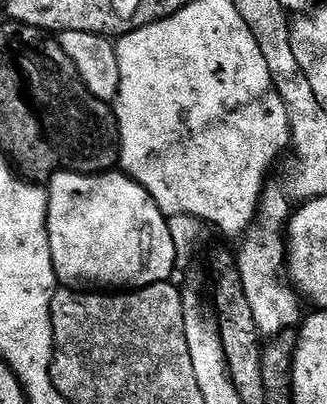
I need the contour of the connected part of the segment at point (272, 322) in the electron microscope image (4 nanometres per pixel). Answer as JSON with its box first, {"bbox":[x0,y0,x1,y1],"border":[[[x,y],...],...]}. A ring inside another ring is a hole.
{"bbox":[235,228,303,339],"border":[[[252,228],[241,241],[243,243],[235,255],[238,271],[241,273],[242,287],[245,289],[260,336],[267,339],[275,338],[276,335],[296,328],[302,322],[303,312],[301,313],[299,305],[301,299],[292,286],[278,279],[279,275],[282,276],[285,267],[286,246],[275,247],[275,251],[271,251],[271,247],[258,248],[255,239],[258,239],[258,232],[256,228]]]}

